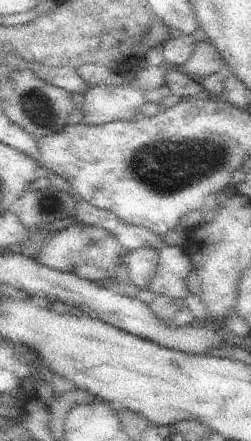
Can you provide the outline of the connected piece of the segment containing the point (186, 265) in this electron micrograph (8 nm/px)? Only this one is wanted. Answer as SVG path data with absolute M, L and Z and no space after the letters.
M163 245L159 250L156 274L147 290L185 300L191 295L186 283L193 276L189 256L181 246Z

